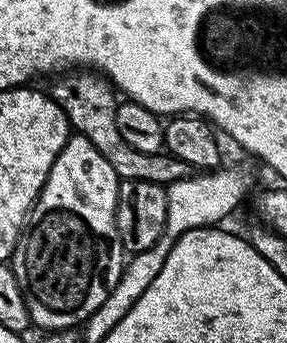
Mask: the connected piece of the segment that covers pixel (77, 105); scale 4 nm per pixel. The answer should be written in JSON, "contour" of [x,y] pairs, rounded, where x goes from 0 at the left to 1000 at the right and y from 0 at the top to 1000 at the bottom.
{"contour":[[[268,198],[223,222],[202,224],[178,259],[178,280],[206,303],[206,315],[226,332],[244,370],[265,388],[303,397],[331,431],[359,446],[376,475],[401,490],[411,522],[456,519],[484,525],[526,525],[585,536],[652,519],[666,504],[666,487],[638,466],[603,458],[585,443],[557,449],[516,449],[484,443],[429,408],[415,388],[415,362],[401,362],[401,327],[415,306],[415,274],[390,236],[348,210],[328,210],[307,198]]]}

